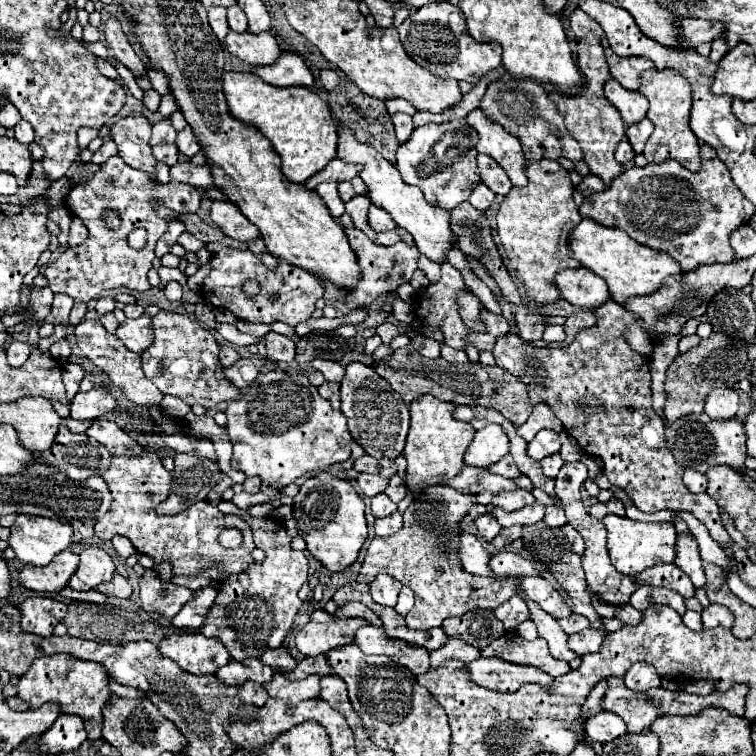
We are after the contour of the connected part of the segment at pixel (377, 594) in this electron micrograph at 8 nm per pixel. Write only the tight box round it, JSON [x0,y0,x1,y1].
[369,573,403,607]

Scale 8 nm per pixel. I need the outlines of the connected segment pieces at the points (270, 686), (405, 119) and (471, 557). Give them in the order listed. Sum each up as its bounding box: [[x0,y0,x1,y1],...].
[[265,673,319,703],[391,113,415,143],[457,533,497,577]]

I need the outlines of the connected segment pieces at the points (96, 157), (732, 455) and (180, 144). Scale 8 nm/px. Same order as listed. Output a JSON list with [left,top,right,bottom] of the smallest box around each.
[[93,141,117,163],[665,413,747,473],[175,125,201,157]]

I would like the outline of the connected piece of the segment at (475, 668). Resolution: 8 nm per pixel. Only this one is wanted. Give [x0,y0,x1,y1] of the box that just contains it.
[465,657,553,693]

